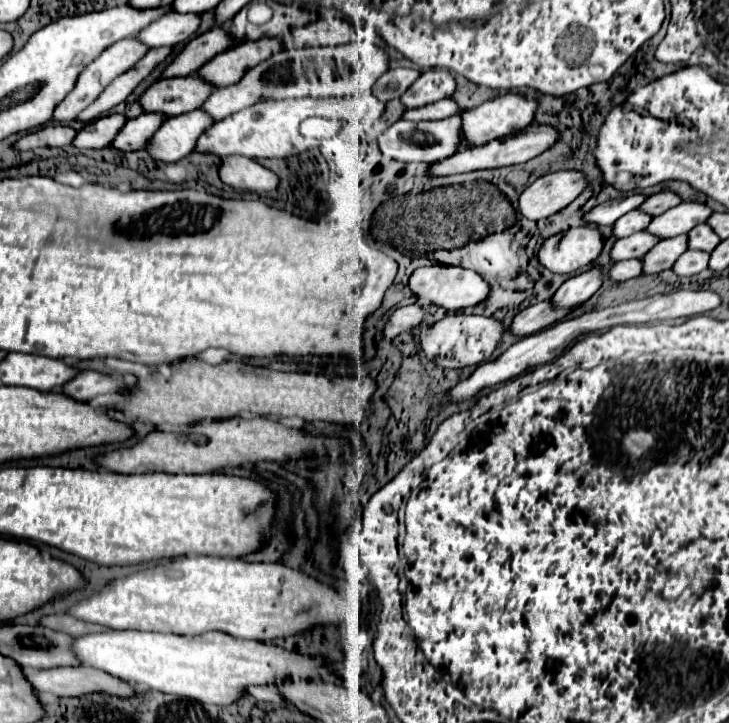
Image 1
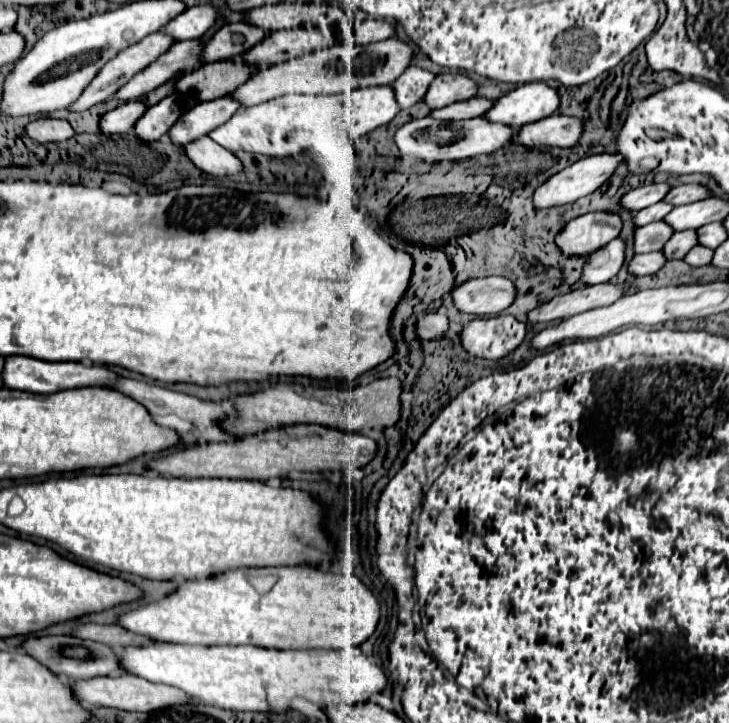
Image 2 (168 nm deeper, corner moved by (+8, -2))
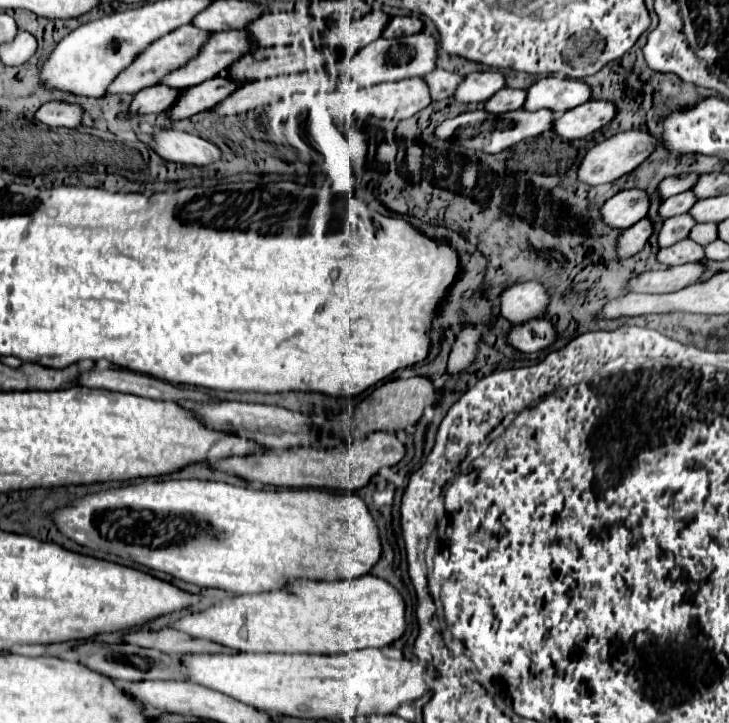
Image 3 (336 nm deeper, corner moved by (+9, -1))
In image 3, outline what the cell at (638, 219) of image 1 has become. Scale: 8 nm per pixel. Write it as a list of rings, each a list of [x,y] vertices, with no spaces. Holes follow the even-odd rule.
[[[687,190],[683,194],[677,194],[677,196],[671,196],[667,198],[661,208],[659,208],[659,214],[663,218],[671,218],[671,216],[677,216],[677,214],[685,214],[693,208],[693,204],[697,202],[697,196],[693,190]]]

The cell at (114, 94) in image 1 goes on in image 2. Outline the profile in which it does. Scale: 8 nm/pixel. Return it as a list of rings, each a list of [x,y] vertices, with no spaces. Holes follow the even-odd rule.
[[[178,41],[170,45],[166,53],[162,53],[146,69],[138,71],[124,87],[120,87],[112,97],[108,97],[108,101],[134,101],[140,95],[146,95],[172,79],[176,73],[196,69],[200,65],[200,49],[200,41]]]

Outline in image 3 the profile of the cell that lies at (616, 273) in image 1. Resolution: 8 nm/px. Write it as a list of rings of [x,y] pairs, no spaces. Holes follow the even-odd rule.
[[[687,238],[687,240],[681,240],[679,244],[673,244],[671,248],[661,248],[657,258],[667,266],[699,262],[705,258],[705,248],[701,244],[697,244],[695,240]]]

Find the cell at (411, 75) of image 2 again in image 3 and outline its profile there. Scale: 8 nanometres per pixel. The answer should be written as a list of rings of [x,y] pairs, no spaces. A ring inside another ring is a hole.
[[[437,68],[437,72],[431,72],[431,76],[423,76],[427,84],[431,84],[431,98],[433,100],[445,100],[455,96],[455,90],[459,88],[463,76],[455,72],[447,72]]]

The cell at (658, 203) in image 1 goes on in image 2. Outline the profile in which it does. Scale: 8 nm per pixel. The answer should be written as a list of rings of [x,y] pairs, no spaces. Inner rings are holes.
[[[680,185],[680,187],[672,187],[666,197],[664,197],[664,203],[670,203],[672,207],[678,207],[678,205],[686,205],[686,203],[694,203],[694,201],[700,201],[700,199],[706,199],[710,193],[706,187],[702,185]]]

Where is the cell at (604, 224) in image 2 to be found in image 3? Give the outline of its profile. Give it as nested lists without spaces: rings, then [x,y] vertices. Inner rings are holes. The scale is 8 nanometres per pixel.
[[[627,188],[609,198],[601,208],[601,218],[613,228],[629,228],[649,212],[649,196],[641,188]]]

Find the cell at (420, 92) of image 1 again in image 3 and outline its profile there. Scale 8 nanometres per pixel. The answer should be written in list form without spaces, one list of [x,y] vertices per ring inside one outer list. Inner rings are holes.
[[[487,70],[487,72],[473,72],[469,74],[463,84],[457,88],[455,98],[465,104],[479,104],[489,100],[495,92],[505,88],[505,76],[499,70]]]

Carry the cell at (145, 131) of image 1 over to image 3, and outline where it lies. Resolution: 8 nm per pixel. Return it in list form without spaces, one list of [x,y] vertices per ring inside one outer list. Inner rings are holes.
[[[217,76],[217,78],[205,80],[199,86],[191,86],[181,94],[177,104],[169,110],[171,118],[181,120],[197,112],[211,110],[215,108],[215,104],[229,98],[237,88],[241,88],[241,84],[237,84],[237,80],[231,80],[229,76]]]

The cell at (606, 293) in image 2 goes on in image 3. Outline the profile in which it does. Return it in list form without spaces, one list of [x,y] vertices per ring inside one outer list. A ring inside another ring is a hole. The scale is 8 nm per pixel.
[[[693,262],[683,266],[673,266],[659,272],[645,272],[637,278],[631,278],[631,292],[675,292],[689,284],[697,284],[705,272],[705,264]]]

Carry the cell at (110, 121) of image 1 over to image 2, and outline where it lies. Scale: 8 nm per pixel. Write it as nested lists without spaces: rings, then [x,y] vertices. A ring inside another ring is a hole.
[[[128,101],[114,111],[108,111],[100,119],[100,131],[104,135],[116,135],[116,133],[128,133],[134,127],[134,121],[142,117],[146,111],[146,105],[142,101]]]

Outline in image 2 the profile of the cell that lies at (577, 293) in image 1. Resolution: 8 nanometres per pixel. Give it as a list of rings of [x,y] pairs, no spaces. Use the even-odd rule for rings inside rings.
[[[614,239],[604,249],[598,249],[596,253],[588,255],[588,261],[580,275],[580,283],[582,285],[608,283],[624,263],[624,249],[626,243],[622,239]]]

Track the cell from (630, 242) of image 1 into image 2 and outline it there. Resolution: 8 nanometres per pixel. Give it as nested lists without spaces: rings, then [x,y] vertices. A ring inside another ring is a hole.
[[[664,221],[638,227],[634,231],[634,253],[660,251],[672,233],[674,233],[672,227],[668,227]]]

